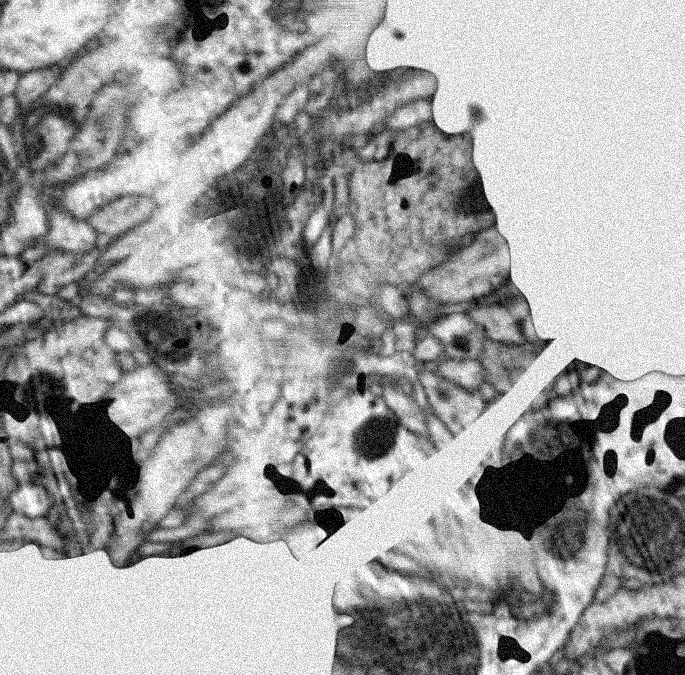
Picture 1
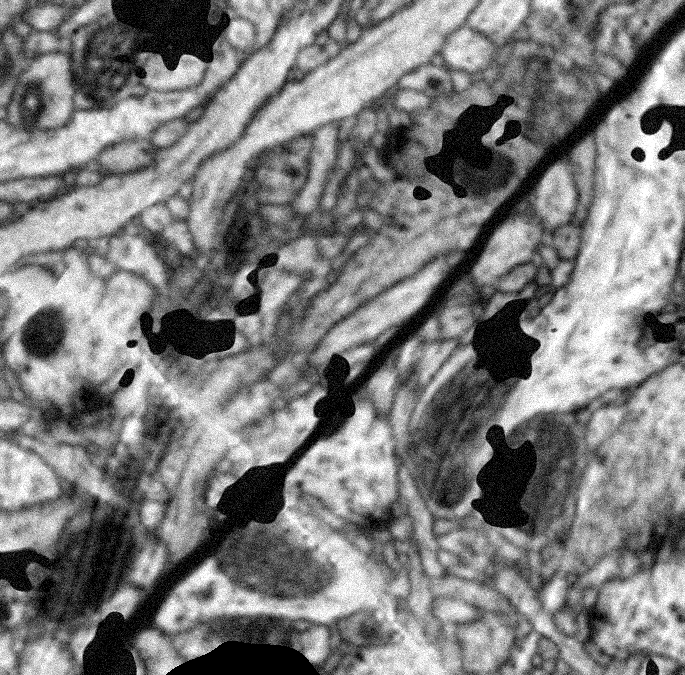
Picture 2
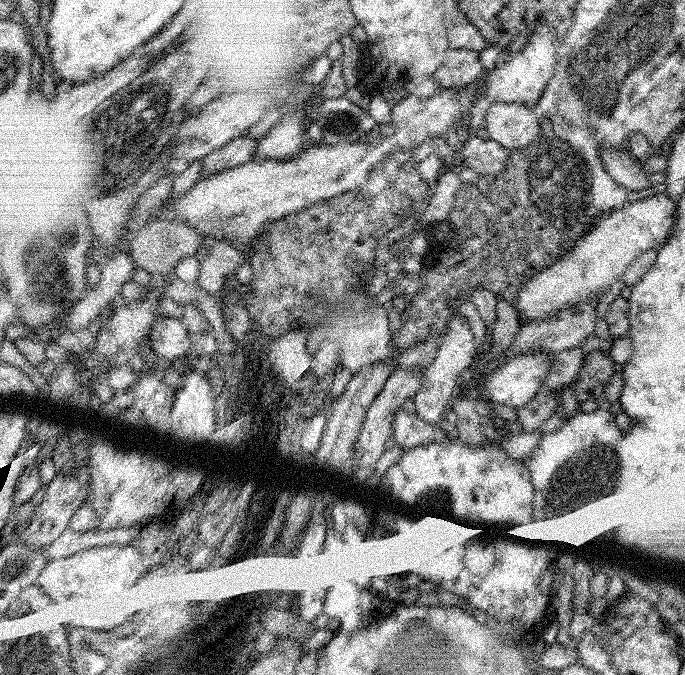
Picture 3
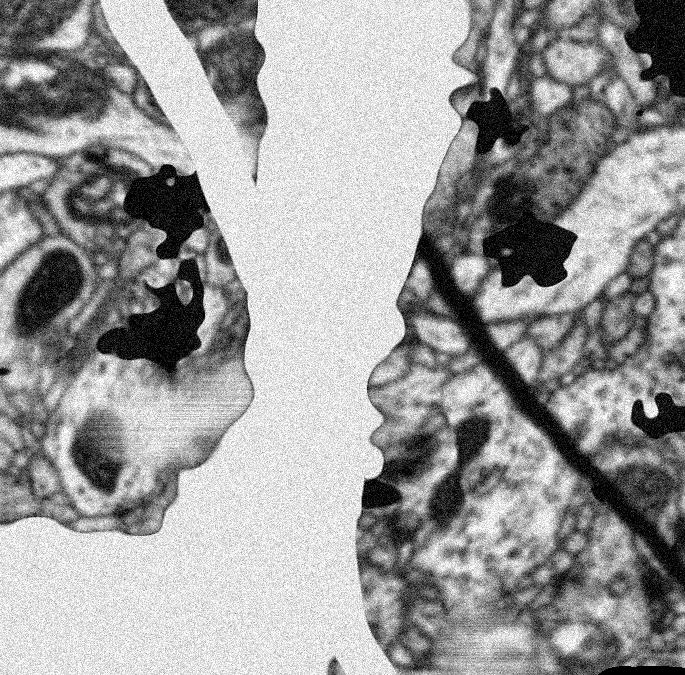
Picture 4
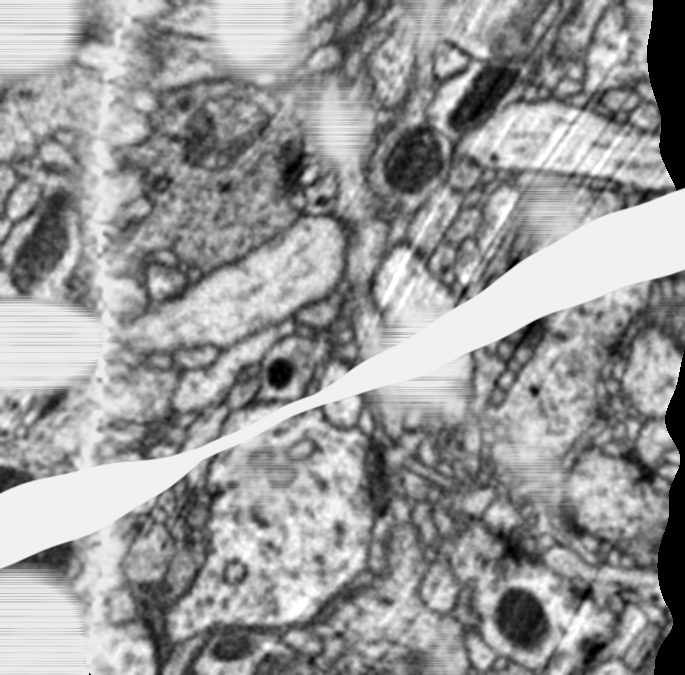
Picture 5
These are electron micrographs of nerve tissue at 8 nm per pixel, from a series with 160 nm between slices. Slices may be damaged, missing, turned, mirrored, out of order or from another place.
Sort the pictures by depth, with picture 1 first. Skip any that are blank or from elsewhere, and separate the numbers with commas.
1, 2, 3, 4, 5

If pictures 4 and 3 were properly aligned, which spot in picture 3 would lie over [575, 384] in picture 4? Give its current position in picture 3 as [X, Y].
[569, 430]

